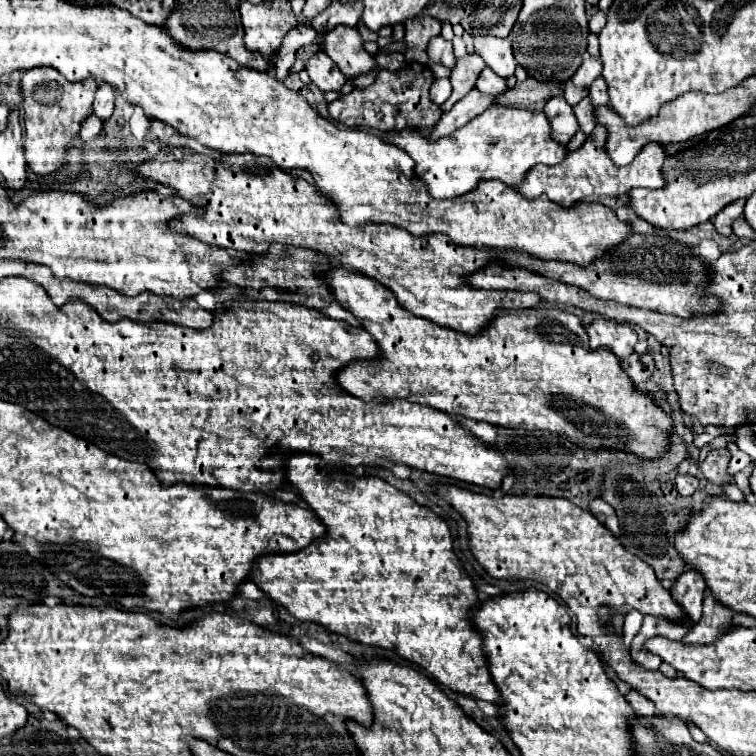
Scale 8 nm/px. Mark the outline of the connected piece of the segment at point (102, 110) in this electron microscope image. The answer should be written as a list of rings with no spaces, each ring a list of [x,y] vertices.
[[[101,84],[97,94],[95,94],[95,102],[93,102],[93,112],[99,120],[107,120],[113,114],[113,102],[115,102],[115,90],[107,84]]]

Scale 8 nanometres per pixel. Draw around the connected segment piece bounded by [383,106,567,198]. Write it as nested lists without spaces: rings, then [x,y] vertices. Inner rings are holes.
[[[489,106],[469,124],[435,142],[431,142],[427,134],[411,128],[403,132],[385,132],[383,140],[399,146],[415,160],[415,174],[427,182],[433,198],[463,196],[475,190],[481,180],[491,178],[515,188],[525,180],[533,166],[555,166],[563,162],[563,156],[567,156],[567,148],[551,138],[551,124],[541,110],[507,106]]]

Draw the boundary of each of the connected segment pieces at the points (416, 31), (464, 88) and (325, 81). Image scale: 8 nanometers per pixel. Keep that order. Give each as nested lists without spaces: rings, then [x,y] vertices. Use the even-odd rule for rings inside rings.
[[[417,16],[407,20],[405,22],[405,42],[407,42],[405,58],[427,64],[429,62],[425,54],[427,42],[439,34],[441,34],[441,22],[431,16]]]
[[[477,54],[459,58],[457,64],[455,64],[455,68],[451,70],[451,76],[449,76],[449,80],[451,80],[451,84],[453,84],[453,92],[451,92],[451,96],[447,98],[447,102],[441,104],[439,108],[441,108],[443,112],[451,110],[455,102],[459,102],[469,90],[475,88],[475,82],[477,82],[477,78],[479,78],[479,74],[481,74],[483,68],[485,68],[485,62],[483,62],[483,58],[477,56]]]
[[[317,52],[313,58],[309,58],[305,64],[305,70],[307,70],[309,78],[323,92],[329,92],[329,90],[339,92],[343,88],[343,84],[347,82],[345,74],[337,68],[337,64],[325,52]]]

